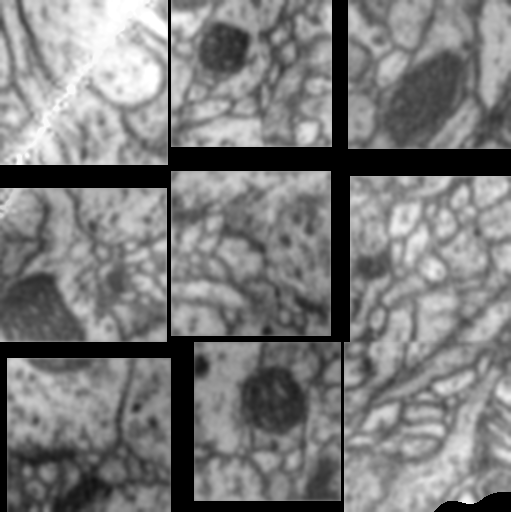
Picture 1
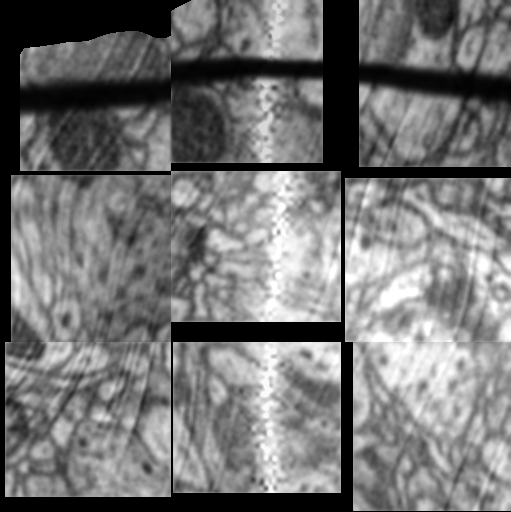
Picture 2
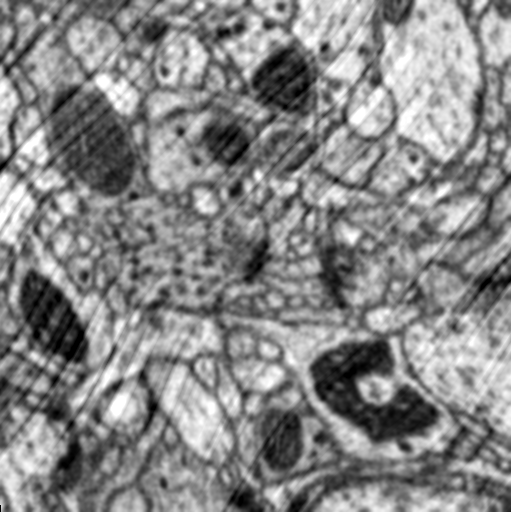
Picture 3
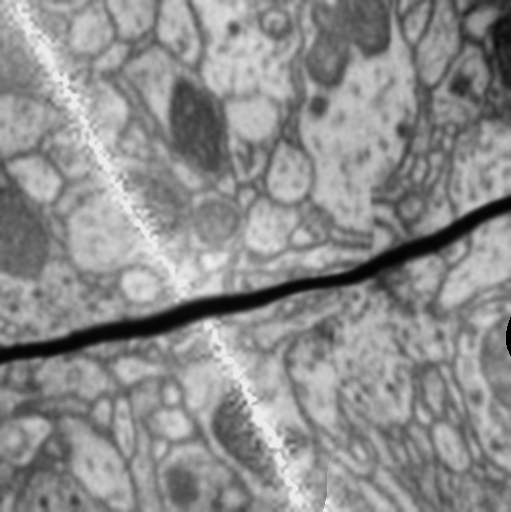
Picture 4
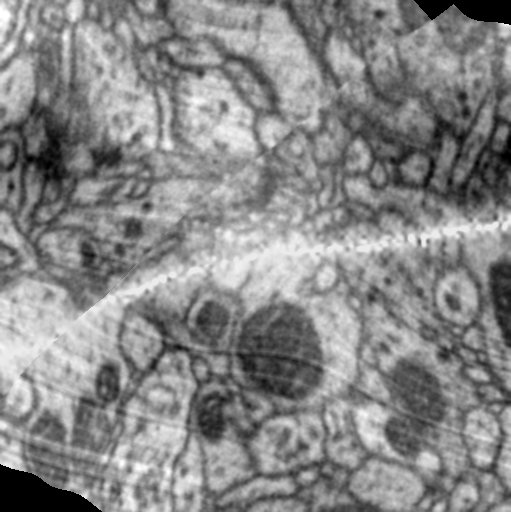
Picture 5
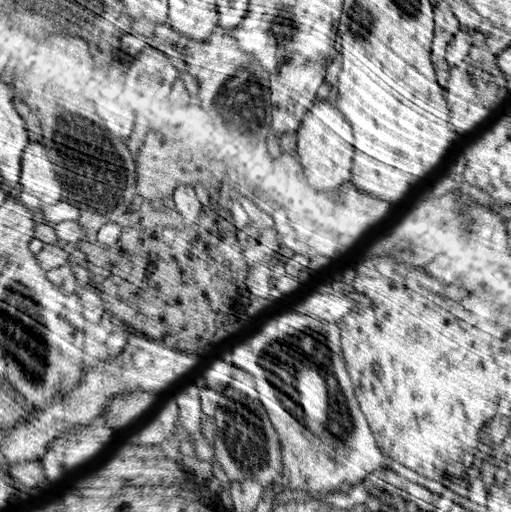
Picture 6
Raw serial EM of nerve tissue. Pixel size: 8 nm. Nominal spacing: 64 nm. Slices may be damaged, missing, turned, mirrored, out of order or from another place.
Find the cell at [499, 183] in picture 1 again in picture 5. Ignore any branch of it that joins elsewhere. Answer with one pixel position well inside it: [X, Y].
[510, 320]

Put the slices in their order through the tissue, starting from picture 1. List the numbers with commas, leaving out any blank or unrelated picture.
1, 6, 3, 4, 2, 5

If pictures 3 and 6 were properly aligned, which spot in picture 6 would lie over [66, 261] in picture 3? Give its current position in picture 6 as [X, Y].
[51, 270]

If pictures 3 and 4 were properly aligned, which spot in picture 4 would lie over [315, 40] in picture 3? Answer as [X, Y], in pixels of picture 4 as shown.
[218, 83]

